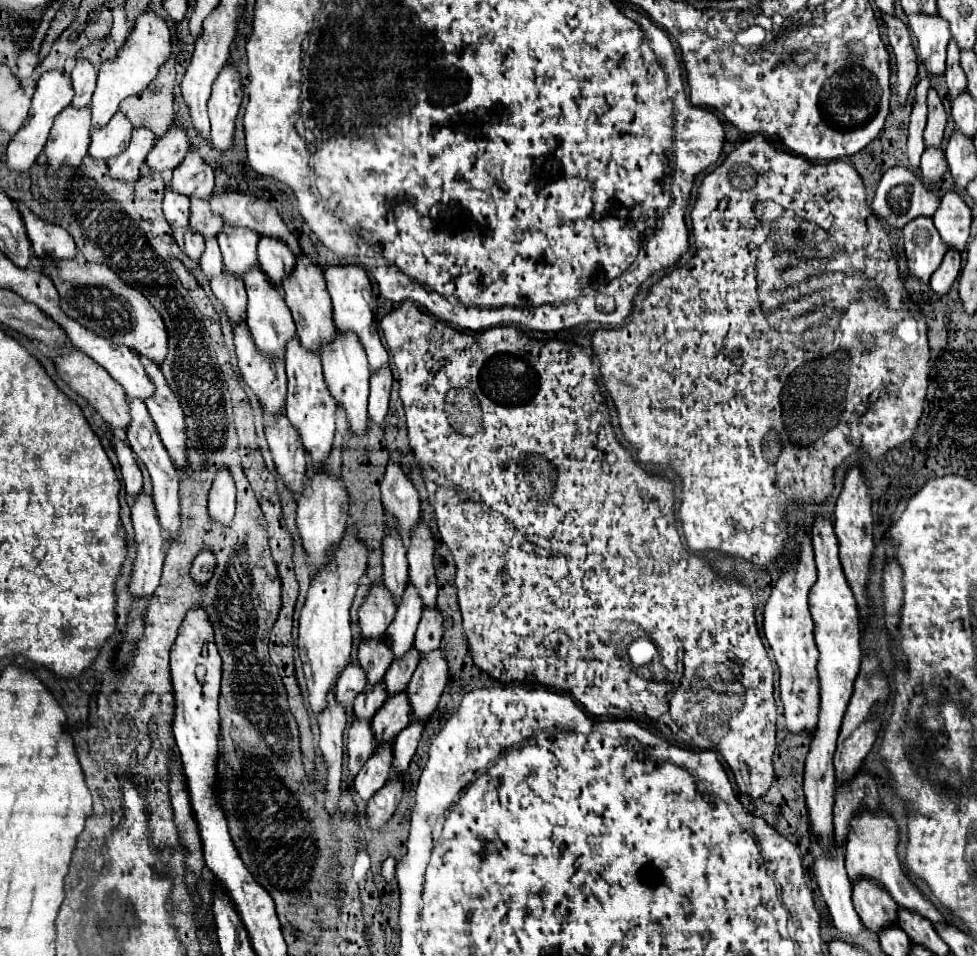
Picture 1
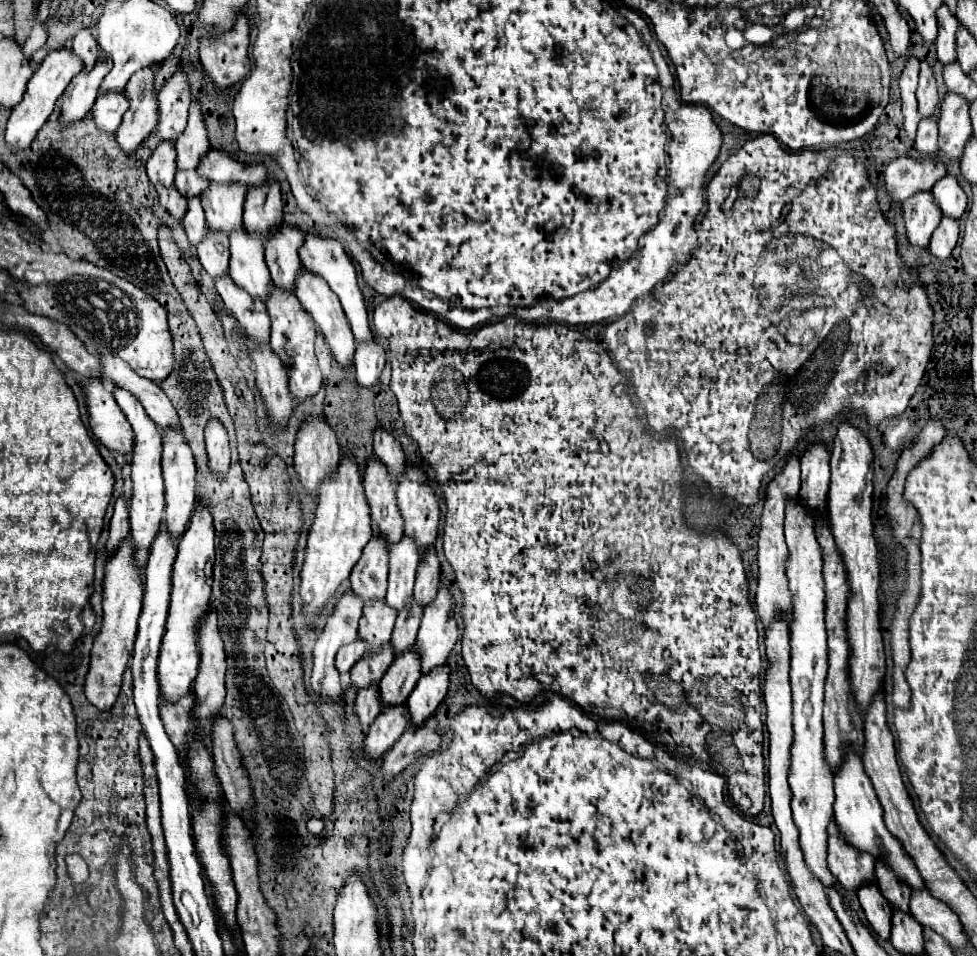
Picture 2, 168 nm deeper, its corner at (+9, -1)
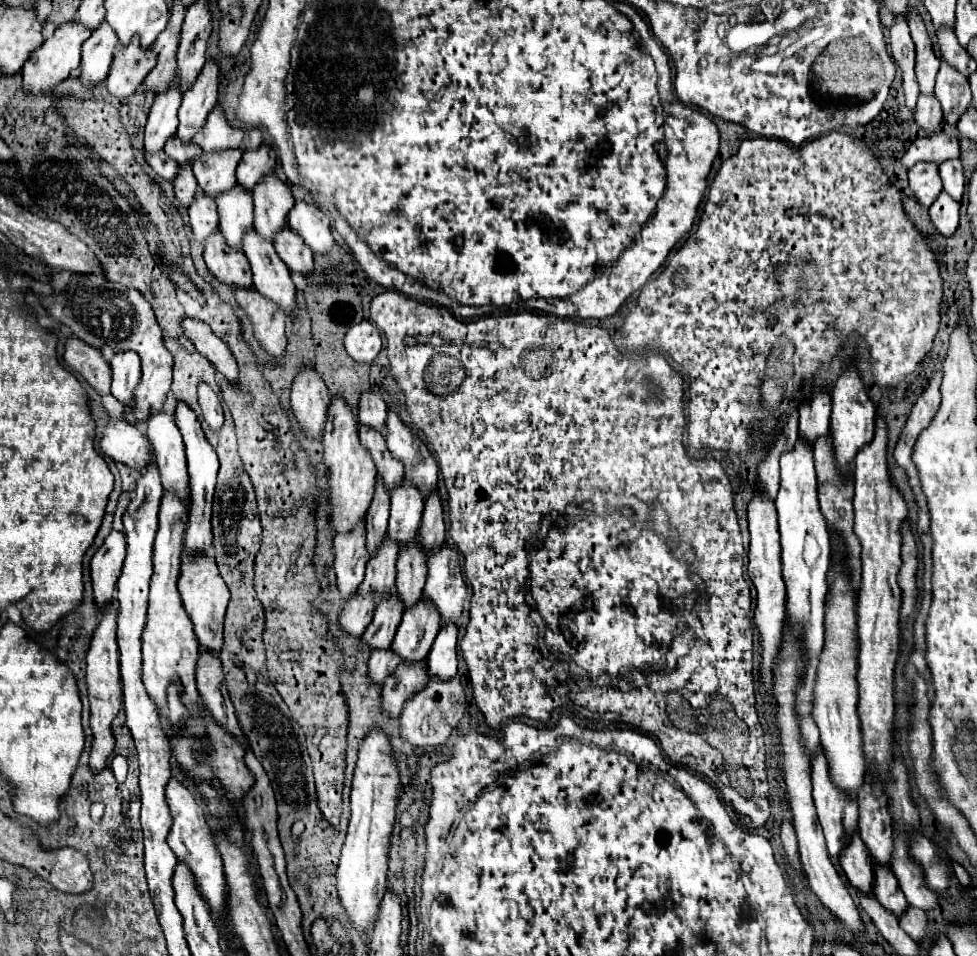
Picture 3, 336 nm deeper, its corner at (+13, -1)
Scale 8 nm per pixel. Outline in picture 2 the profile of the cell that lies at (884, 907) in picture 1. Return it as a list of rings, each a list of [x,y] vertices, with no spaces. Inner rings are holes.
[[[834,819],[830,821],[828,869],[846,891],[854,893],[874,877],[874,857],[870,853],[858,853],[854,845],[846,845],[846,841],[838,837],[838,825]]]

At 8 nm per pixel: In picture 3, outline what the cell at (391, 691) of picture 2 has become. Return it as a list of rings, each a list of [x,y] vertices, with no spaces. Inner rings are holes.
[[[420,599],[412,609],[406,609],[392,643],[392,651],[402,663],[424,661],[438,631],[438,617],[434,617]]]

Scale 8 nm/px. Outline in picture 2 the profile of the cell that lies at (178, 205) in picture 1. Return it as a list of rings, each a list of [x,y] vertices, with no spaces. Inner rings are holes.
[[[158,141],[152,149],[148,163],[146,163],[148,177],[152,179],[154,185],[162,183],[162,185],[170,187],[174,183],[174,175],[176,175],[174,161],[176,161],[174,143],[172,141]]]

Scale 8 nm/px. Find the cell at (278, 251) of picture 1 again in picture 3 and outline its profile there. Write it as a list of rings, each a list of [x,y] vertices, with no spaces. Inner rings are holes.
[[[262,145],[262,149],[254,153],[244,153],[236,173],[238,185],[244,187],[246,191],[252,191],[266,175],[274,173],[274,165],[276,165],[276,153],[268,145]]]

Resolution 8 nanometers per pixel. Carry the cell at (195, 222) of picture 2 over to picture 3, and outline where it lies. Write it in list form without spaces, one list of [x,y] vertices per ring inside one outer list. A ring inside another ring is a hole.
[[[190,165],[182,167],[180,173],[178,173],[178,177],[174,179],[174,193],[176,193],[176,199],[186,209],[194,203],[194,199],[198,195],[198,185],[194,181],[194,173],[192,173],[192,167]]]

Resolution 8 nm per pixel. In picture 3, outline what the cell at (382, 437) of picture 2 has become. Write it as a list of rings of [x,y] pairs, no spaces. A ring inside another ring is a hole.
[[[372,391],[362,393],[360,409],[358,409],[358,419],[362,425],[382,433],[386,427],[386,413],[388,413],[388,407],[380,395],[376,395]]]

